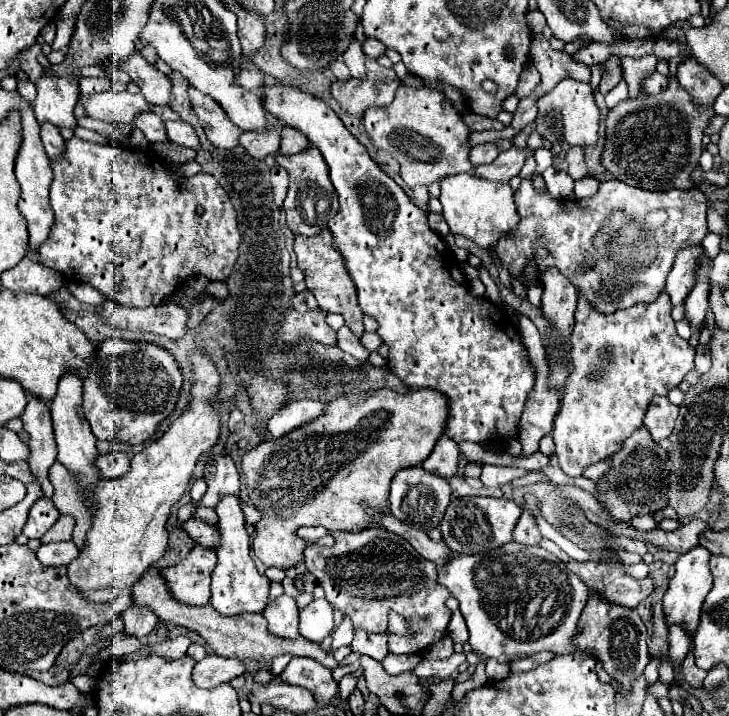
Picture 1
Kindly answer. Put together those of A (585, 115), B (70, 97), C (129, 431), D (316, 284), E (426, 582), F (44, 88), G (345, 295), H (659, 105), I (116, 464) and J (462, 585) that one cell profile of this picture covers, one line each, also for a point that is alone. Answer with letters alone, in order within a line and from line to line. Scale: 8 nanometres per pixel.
A
B F
C
D G
E
H
I
J

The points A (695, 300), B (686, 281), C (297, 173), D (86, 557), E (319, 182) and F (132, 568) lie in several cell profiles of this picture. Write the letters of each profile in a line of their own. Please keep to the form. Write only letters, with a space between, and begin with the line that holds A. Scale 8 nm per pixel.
A
B
C E
D F

